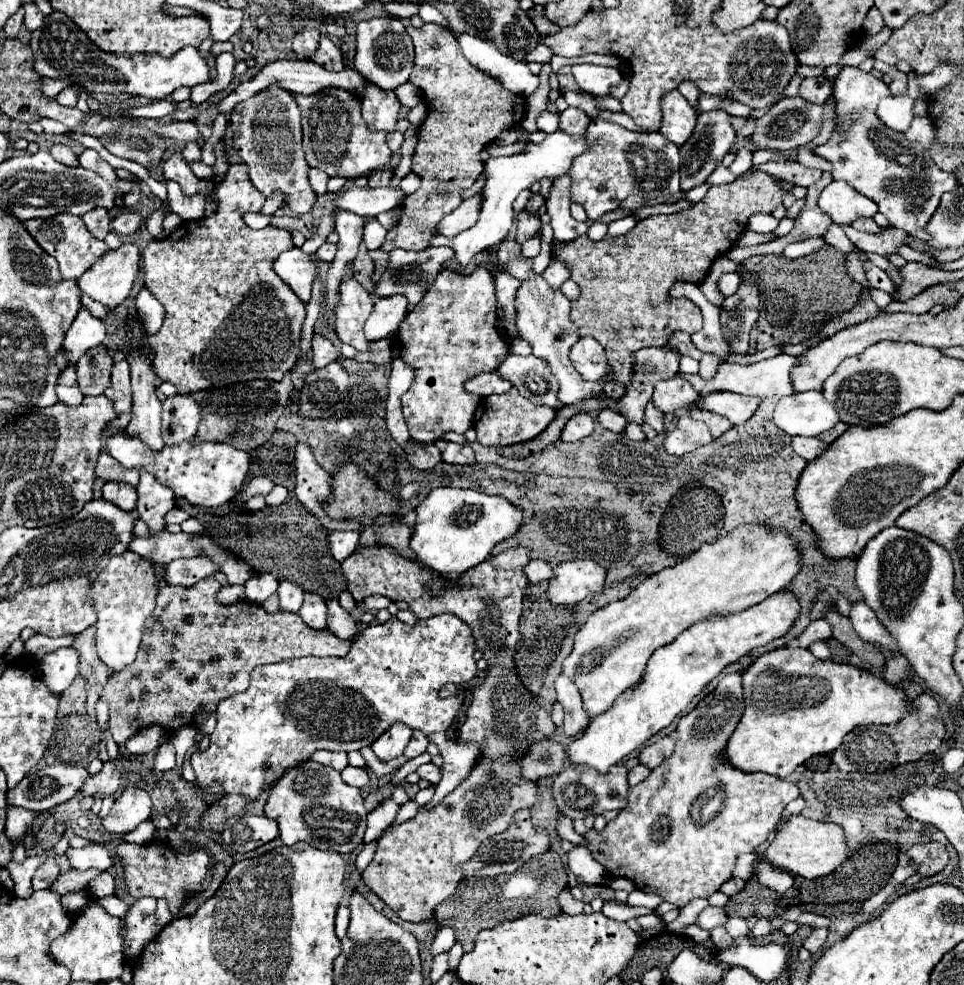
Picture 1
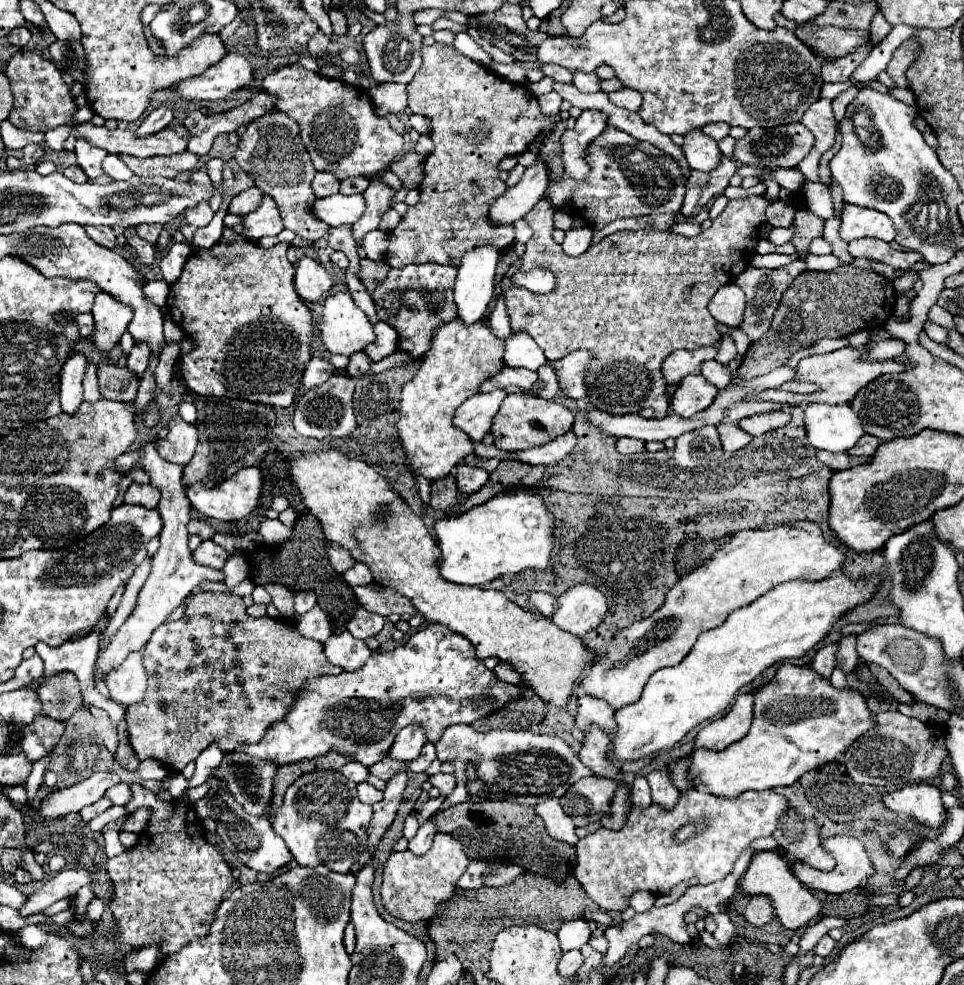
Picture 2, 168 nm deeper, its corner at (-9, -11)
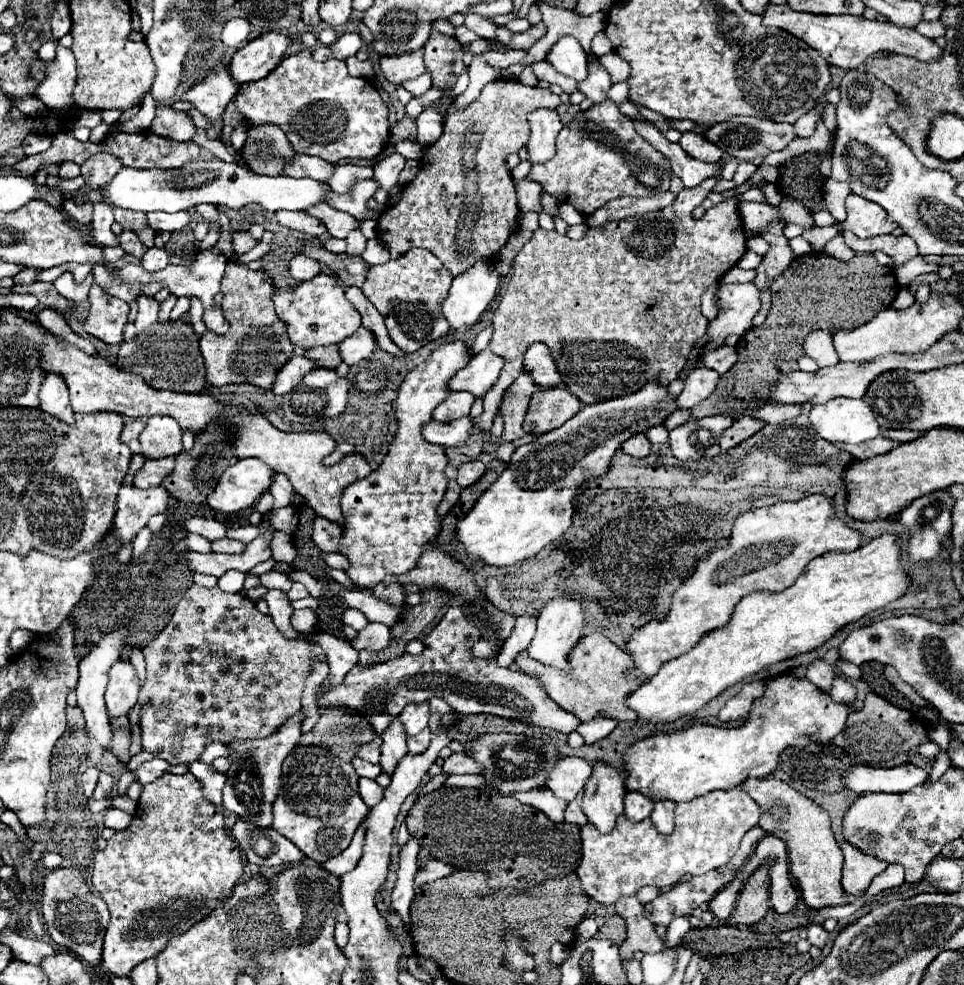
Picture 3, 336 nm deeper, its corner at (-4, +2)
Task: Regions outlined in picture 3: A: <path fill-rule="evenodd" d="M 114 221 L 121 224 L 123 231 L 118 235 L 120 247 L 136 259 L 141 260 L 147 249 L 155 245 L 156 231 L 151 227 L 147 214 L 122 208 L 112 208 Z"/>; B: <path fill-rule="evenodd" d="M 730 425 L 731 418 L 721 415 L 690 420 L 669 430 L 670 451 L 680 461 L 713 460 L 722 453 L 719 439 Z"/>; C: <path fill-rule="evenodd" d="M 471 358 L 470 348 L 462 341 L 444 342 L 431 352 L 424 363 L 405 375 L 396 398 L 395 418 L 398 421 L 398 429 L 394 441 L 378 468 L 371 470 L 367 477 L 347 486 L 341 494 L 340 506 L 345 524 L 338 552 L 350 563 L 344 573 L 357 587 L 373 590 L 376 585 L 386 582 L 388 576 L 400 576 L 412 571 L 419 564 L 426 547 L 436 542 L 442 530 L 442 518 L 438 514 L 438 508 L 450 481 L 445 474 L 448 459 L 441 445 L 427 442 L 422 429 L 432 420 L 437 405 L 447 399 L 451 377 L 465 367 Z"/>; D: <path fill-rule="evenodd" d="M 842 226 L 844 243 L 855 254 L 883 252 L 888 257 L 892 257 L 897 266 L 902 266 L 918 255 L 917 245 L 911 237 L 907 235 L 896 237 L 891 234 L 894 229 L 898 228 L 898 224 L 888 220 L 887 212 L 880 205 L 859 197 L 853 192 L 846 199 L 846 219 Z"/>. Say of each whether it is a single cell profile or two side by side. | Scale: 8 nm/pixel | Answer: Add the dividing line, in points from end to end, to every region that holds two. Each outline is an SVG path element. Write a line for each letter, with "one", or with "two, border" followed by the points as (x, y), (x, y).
A: two, border (124, 230), (131, 230), (148, 247)
B: one
C: one
D: two, border (843, 229), (850, 230), (859, 237), (890, 234)

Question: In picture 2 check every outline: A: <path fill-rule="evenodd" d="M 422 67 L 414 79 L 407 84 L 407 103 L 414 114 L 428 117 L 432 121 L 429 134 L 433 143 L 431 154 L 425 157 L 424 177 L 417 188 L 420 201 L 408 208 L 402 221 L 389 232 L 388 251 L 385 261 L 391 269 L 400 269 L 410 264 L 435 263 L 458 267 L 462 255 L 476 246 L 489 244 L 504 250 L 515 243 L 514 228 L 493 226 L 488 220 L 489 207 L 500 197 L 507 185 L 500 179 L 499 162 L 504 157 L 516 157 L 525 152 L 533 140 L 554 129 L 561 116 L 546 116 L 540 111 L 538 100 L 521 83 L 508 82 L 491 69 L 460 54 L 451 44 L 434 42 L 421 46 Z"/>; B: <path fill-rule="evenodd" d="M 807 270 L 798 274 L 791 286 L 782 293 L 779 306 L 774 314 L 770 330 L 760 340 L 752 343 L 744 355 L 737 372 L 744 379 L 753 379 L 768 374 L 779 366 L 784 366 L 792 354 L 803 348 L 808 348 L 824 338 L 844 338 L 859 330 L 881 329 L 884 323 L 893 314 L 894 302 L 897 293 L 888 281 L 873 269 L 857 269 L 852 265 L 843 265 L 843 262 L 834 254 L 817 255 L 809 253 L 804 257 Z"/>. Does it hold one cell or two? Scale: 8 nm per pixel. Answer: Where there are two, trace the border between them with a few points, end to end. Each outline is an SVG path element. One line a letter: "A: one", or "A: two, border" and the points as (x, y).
A: one
B: two, border (842, 266), (835, 267), (829, 271), (807, 269)

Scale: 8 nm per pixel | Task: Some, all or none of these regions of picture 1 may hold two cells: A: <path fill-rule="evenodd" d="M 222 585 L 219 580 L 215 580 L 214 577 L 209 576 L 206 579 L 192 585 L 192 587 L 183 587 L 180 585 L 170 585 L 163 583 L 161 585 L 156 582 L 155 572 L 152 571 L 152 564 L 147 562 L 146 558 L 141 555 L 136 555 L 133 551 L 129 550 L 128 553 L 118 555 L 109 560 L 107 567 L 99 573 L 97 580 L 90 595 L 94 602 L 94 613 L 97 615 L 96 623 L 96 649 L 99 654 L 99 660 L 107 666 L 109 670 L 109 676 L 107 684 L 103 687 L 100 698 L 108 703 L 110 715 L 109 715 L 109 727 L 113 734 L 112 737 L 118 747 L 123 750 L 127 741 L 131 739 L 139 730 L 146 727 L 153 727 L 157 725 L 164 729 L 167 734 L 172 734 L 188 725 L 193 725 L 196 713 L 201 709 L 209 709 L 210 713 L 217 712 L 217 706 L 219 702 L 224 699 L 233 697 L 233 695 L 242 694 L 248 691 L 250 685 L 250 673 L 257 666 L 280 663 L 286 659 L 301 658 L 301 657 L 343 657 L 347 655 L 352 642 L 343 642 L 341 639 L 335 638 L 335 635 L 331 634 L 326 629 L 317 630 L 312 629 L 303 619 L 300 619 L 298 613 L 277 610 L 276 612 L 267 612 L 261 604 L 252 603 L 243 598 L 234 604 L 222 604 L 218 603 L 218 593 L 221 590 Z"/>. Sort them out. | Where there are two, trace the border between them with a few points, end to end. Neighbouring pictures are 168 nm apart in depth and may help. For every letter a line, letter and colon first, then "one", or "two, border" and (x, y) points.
A: two, border (161, 585), (154, 599), (154, 608), (144, 621), (134, 661), (123, 670), (111, 675)

